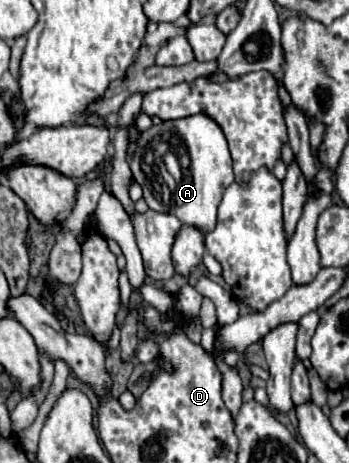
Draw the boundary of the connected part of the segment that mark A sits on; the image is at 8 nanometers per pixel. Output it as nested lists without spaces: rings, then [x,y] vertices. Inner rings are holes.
[[[194,115],[186,119],[176,119],[176,121],[162,121],[158,125],[152,125],[148,131],[140,133],[138,139],[138,149],[132,157],[132,175],[134,181],[140,183],[144,191],[144,201],[152,211],[158,213],[172,213],[176,215],[184,225],[196,227],[200,233],[210,233],[216,225],[216,209],[222,199],[222,193],[226,187],[234,183],[234,173],[232,173],[232,159],[228,151],[226,137],[222,129],[208,117],[208,115]]]

